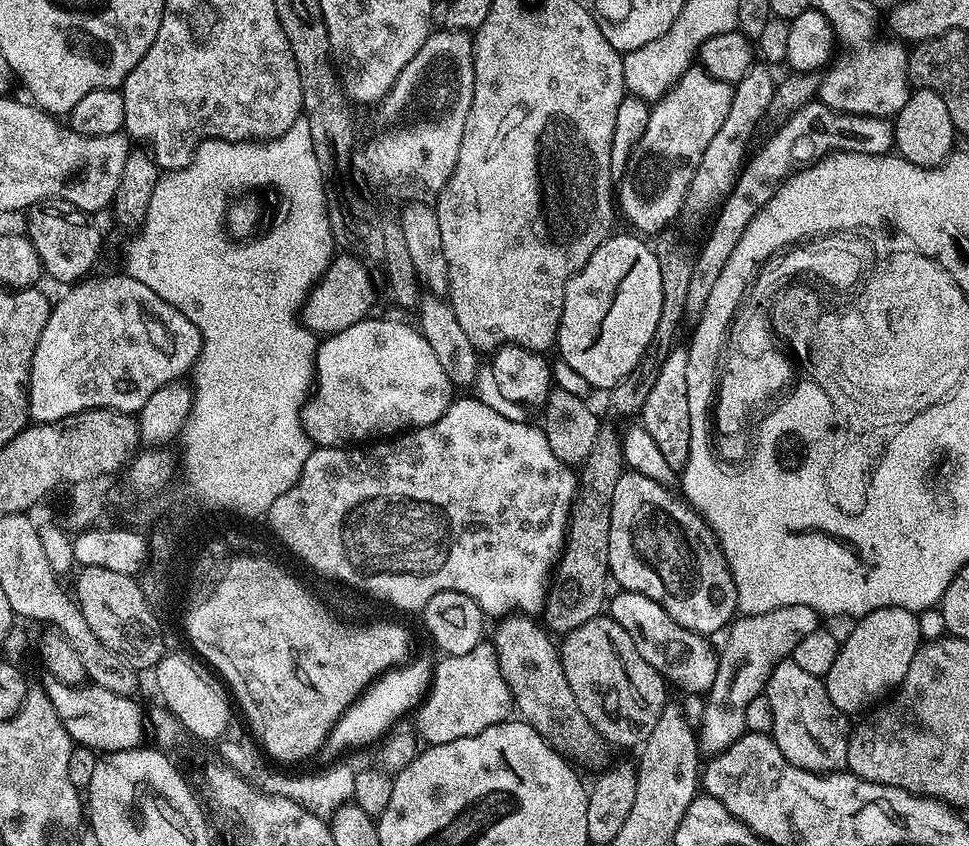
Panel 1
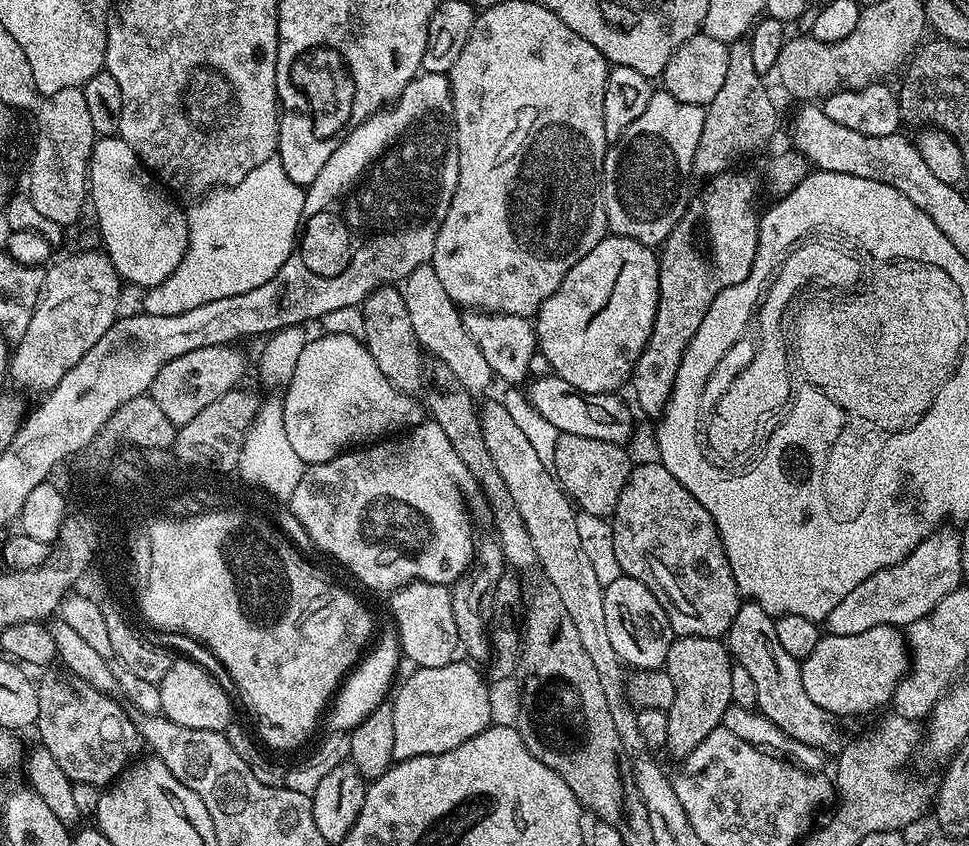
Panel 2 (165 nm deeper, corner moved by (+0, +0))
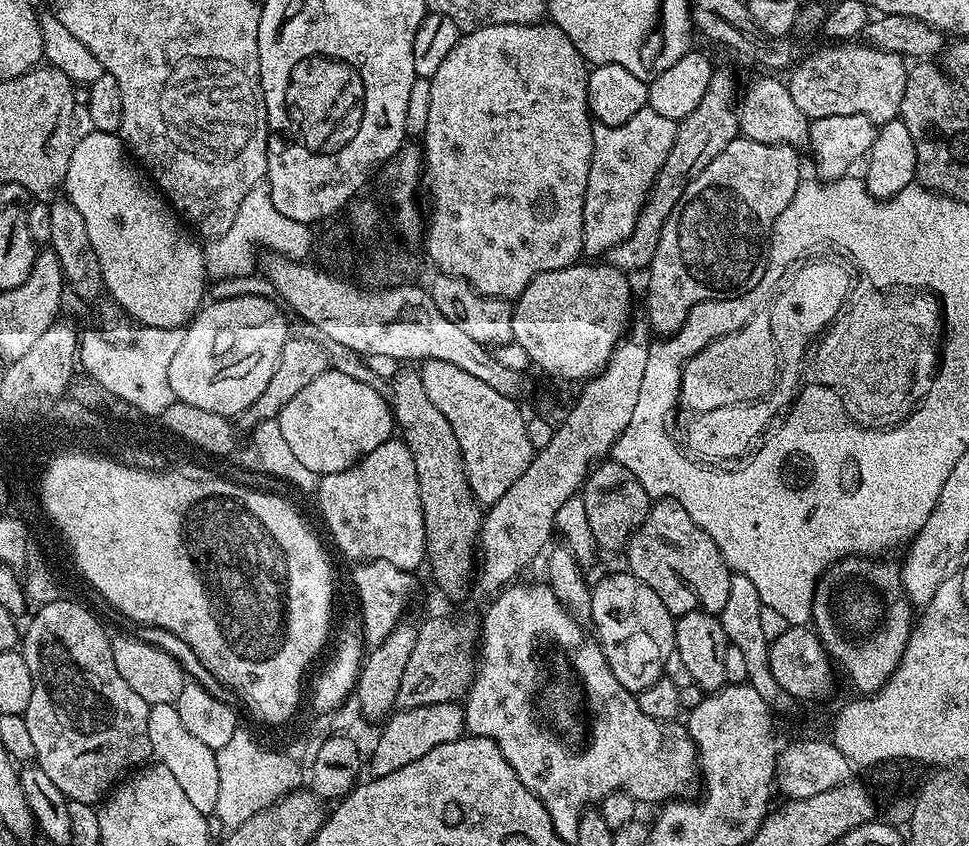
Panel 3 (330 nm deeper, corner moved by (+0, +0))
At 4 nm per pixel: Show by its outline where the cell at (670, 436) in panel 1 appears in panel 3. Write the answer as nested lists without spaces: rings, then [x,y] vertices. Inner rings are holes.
[[[737,138],[730,141],[726,150],[722,150],[722,154],[718,154],[718,158],[714,158],[714,162],[710,162],[710,166],[706,166],[706,170],[702,170],[702,174],[698,174],[698,178],[694,178],[694,182],[690,182],[690,186],[684,188],[678,206],[674,206],[670,218],[666,218],[666,226],[662,226],[662,238],[658,238],[658,250],[654,250],[652,263],[646,269],[646,275],[648,275],[648,313],[646,313],[646,319],[648,327],[657,337],[675,336],[676,331],[682,326],[682,322],[686,322],[686,314],[690,314],[690,310],[694,310],[694,306],[698,306],[698,302],[743,298],[751,294],[754,286],[758,286],[758,282],[762,282],[762,278],[768,272],[766,253],[778,214],[782,214],[782,210],[786,210],[786,206],[790,206],[790,198],[794,198],[798,186],[802,183],[800,156],[796,152],[799,151],[790,144],[763,144],[747,138]]]

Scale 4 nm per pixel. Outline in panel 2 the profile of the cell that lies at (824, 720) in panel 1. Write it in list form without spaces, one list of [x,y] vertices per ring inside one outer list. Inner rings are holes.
[[[754,602],[741,603],[738,614],[734,614],[734,622],[726,633],[726,643],[733,661],[750,670],[750,679],[758,694],[756,708],[763,716],[770,718],[770,722],[774,722],[778,730],[798,742],[806,742],[806,746],[821,750],[835,749],[841,743],[841,721],[807,696],[806,689],[802,686],[800,661],[786,654],[786,650],[778,642],[776,622],[769,612],[762,610],[762,606]]]

